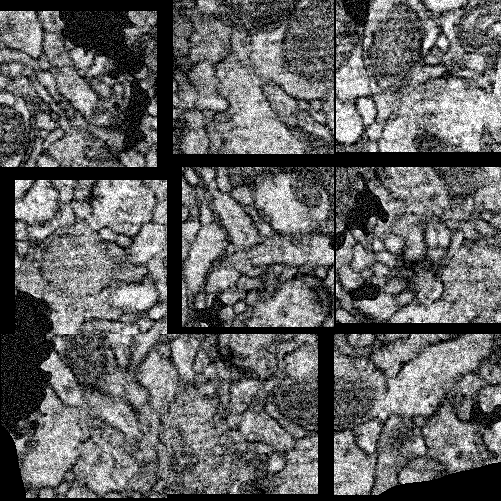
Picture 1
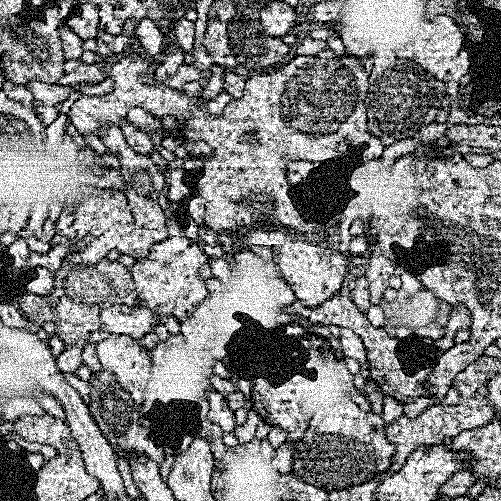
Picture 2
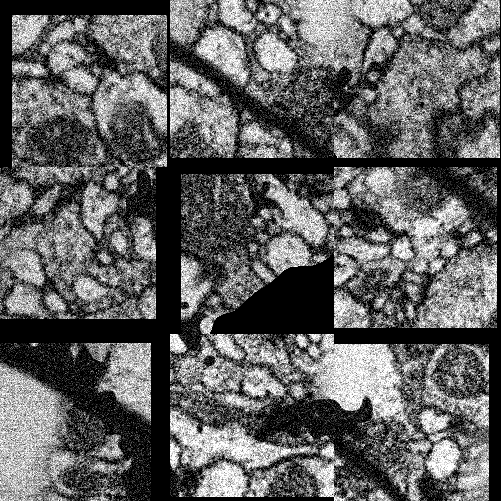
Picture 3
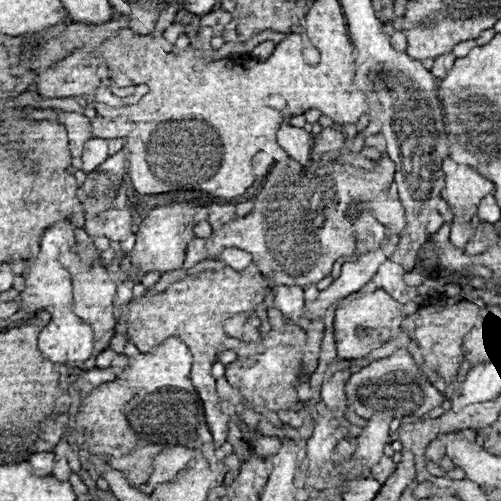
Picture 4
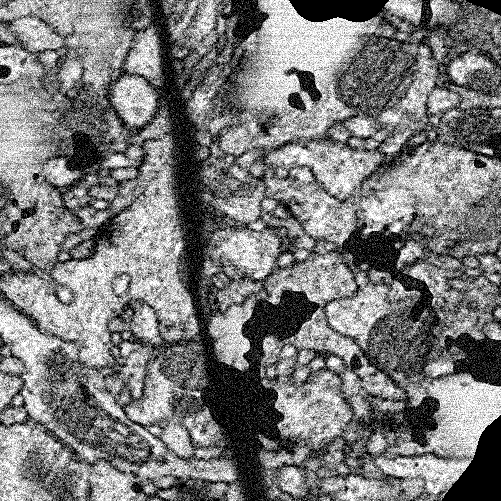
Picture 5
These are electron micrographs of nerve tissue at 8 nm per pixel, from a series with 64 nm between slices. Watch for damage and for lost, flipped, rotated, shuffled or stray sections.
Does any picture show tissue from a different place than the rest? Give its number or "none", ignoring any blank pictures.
3

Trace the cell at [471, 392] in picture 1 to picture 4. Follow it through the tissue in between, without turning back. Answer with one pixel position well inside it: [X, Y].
[51, 432]

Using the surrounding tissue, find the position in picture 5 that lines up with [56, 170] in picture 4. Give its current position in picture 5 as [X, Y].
[225, 127]

